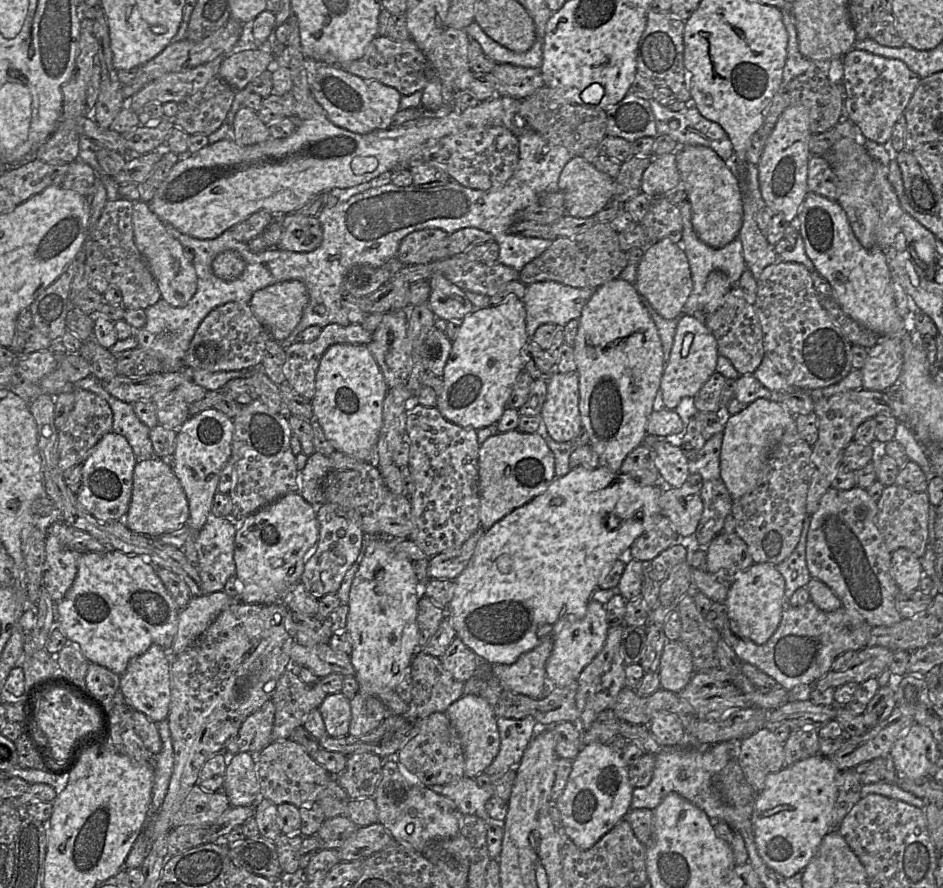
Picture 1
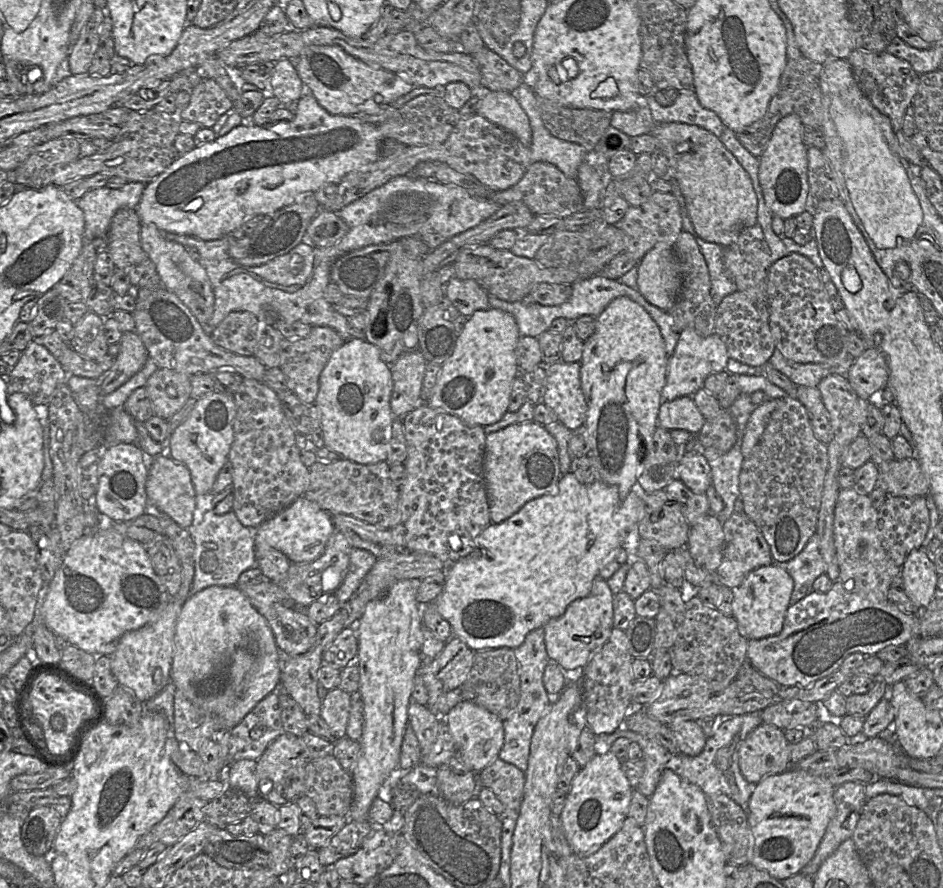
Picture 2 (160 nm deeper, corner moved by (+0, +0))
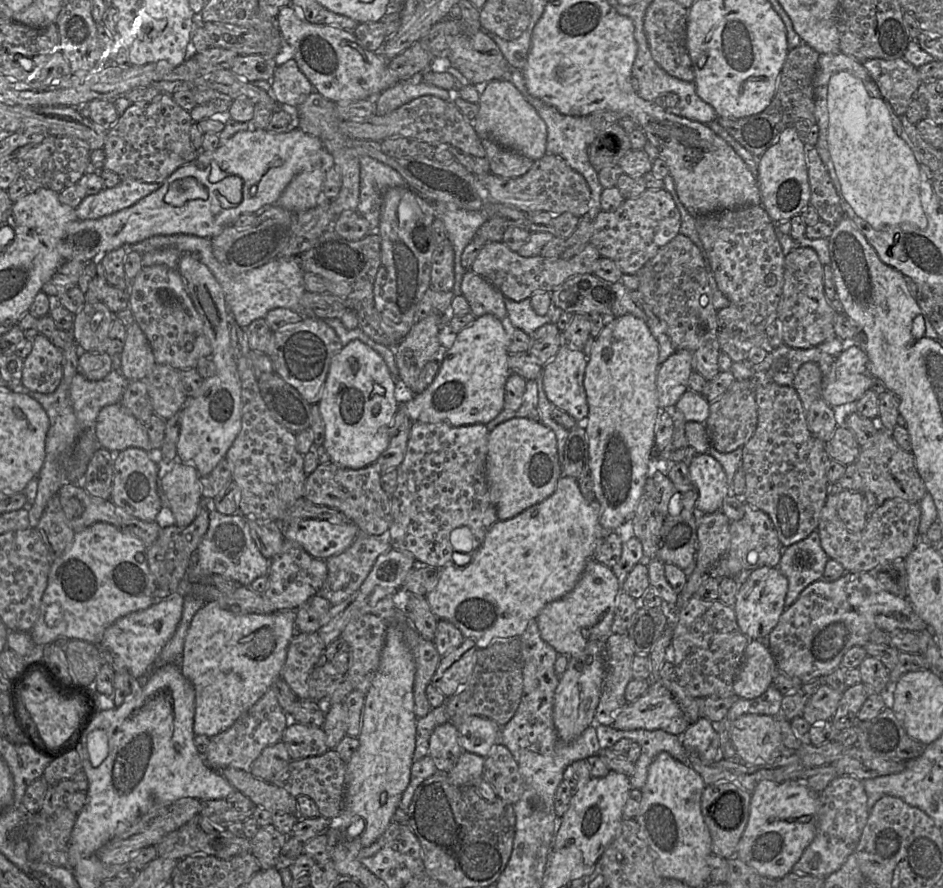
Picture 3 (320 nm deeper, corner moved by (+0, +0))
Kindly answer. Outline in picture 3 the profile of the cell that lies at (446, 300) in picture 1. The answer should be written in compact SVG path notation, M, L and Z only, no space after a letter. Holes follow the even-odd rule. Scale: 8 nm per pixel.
M466 270L462 278L461 294L468 301L475 317L492 314L506 322L505 297L485 278Z

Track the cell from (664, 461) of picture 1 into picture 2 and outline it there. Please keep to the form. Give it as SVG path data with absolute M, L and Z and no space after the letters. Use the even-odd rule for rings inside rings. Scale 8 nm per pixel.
M701 450L681 454L676 467L676 477L692 492L706 492L711 486L711 468Z

